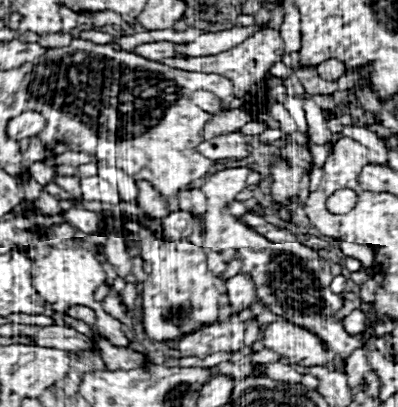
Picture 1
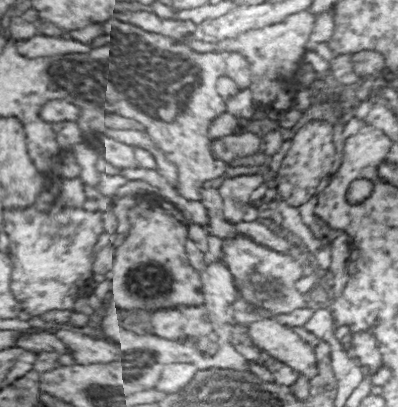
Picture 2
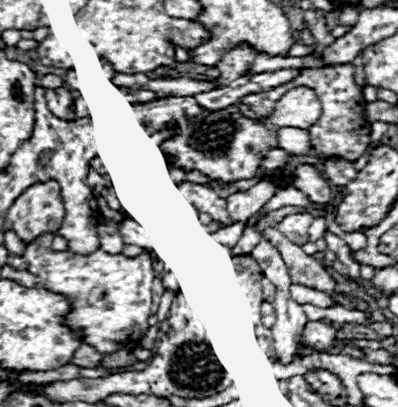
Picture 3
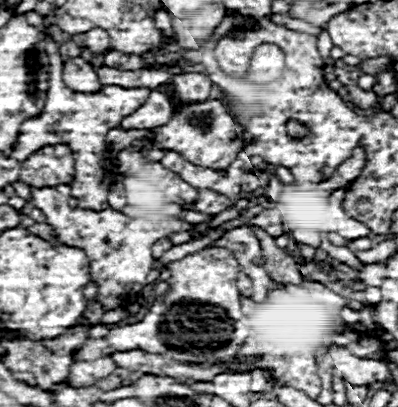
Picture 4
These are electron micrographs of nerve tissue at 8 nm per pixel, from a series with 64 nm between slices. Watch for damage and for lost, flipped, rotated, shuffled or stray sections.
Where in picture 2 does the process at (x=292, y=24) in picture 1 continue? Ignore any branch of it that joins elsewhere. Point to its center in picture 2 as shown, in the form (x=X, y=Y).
(x=324, y=25)

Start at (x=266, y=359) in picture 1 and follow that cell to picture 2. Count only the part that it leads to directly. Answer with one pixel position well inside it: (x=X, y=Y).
(x=252, y=354)

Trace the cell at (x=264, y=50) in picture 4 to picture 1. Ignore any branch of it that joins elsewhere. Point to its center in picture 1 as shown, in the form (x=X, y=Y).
(x=132, y=107)

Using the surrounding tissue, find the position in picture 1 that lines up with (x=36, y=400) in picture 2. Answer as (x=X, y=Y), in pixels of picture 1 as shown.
(x=79, y=402)

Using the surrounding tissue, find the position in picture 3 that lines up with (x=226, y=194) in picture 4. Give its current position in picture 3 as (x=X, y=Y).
(x=249, y=199)

